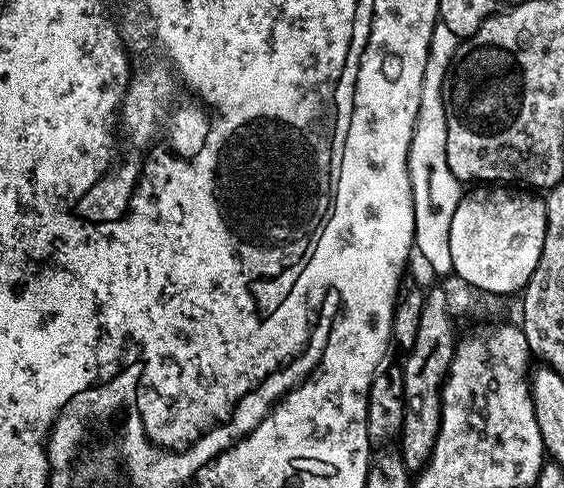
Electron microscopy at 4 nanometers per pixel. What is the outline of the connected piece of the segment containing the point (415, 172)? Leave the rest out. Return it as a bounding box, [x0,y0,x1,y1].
[407,23,465,277]

